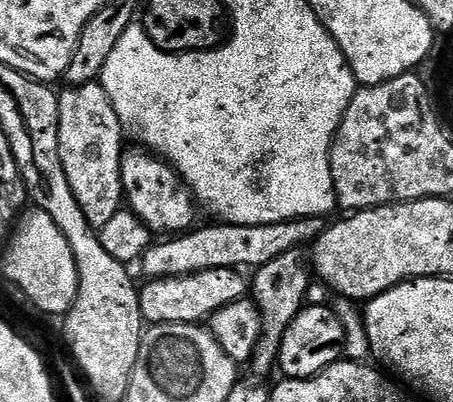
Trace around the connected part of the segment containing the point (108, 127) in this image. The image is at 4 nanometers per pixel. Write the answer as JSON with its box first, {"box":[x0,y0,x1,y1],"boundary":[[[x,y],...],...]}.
{"box":[58,81,126,231],"boundary":[[[99,81],[65,90],[59,94],[58,155],[62,159],[62,171],[66,171],[66,183],[70,183],[82,215],[99,231],[122,208],[124,201],[120,163],[126,152],[126,134],[114,103],[110,103],[110,95],[106,95]]]}

